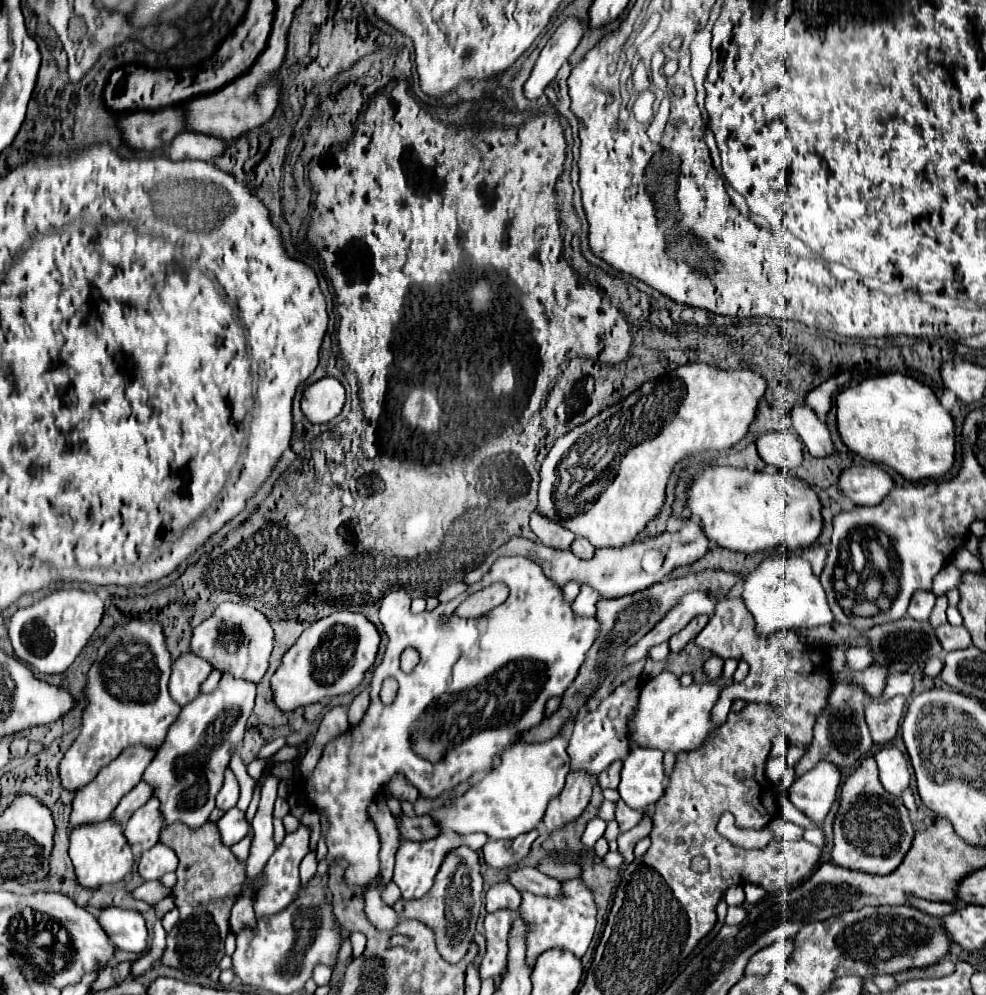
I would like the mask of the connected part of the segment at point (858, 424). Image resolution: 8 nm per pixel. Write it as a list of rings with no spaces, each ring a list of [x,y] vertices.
[[[883,374],[863,380],[837,394],[837,430],[841,442],[857,456],[893,468],[905,480],[925,480],[945,474],[955,460],[955,428],[951,414],[939,404],[933,390],[903,374]]]

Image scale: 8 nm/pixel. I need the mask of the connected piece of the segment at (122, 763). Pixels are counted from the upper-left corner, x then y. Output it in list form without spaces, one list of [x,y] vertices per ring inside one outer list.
[[[129,746],[127,750],[123,750],[115,762],[111,762],[109,766],[105,766],[103,770],[99,770],[99,774],[81,790],[75,792],[73,798],[73,812],[71,812],[71,824],[85,824],[85,822],[101,822],[107,820],[115,806],[119,804],[119,800],[141,780],[145,768],[151,764],[151,760],[155,758],[157,750],[149,748],[149,746]]]

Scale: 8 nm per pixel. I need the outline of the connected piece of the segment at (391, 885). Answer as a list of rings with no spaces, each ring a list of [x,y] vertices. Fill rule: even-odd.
[[[391,880],[391,882],[387,882],[387,886],[383,888],[383,902],[385,902],[387,906],[393,906],[397,900],[401,900],[401,892],[399,892],[397,884]]]

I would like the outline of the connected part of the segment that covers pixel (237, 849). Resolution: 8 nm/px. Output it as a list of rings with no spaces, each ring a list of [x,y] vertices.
[[[249,834],[249,836],[245,836],[241,842],[237,842],[231,850],[233,850],[233,854],[239,858],[239,860],[245,860],[247,856],[249,856],[249,848],[251,848],[251,838],[253,838],[253,834]]]

